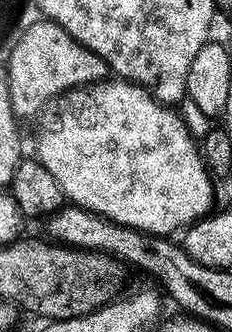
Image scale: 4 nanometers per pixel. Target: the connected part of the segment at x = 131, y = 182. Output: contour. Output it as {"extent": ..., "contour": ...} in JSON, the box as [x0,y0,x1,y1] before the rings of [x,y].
{"extent":[34,80,216,236],"contour":[[[104,80],[68,90],[38,115],[38,122],[34,153],[49,168],[53,180],[61,184],[63,197],[70,205],[85,208],[122,226],[160,236],[182,231],[212,213],[216,205],[216,183],[203,165],[196,139],[183,123],[182,113],[157,101],[134,82]]]}

